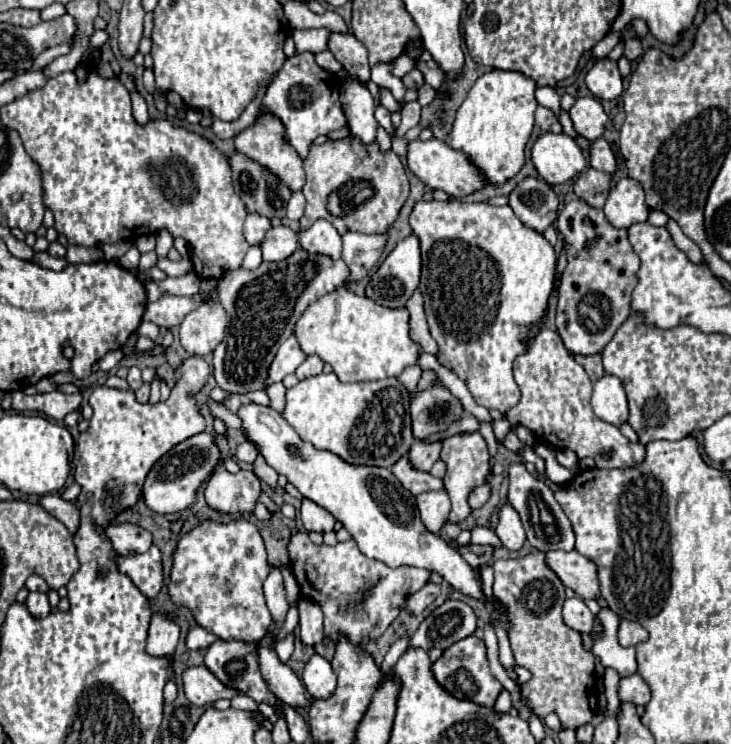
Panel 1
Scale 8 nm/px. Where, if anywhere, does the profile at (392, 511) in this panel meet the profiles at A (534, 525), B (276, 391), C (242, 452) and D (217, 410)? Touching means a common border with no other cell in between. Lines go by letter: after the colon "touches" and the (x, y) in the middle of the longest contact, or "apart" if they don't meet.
A: apart
B: touches (275, 409)
C: touches (252, 444)
D: touches (238, 419)

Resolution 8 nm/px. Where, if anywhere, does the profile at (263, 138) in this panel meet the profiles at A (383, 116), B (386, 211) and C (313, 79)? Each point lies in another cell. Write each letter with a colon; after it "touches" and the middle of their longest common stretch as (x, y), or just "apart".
A: apart
B: touches (304, 174)
C: touches (284, 132)

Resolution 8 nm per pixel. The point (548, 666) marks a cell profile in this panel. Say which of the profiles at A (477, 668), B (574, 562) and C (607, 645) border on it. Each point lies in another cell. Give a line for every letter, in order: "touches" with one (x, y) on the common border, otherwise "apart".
A: apart
B: touches (553, 571)
C: touches (591, 654)

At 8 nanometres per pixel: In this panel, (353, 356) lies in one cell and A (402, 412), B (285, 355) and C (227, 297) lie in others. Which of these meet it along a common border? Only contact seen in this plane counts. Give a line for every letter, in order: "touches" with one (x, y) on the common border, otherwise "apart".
A: touches (361, 381)
B: touches (299, 344)
C: touches (314, 303)

